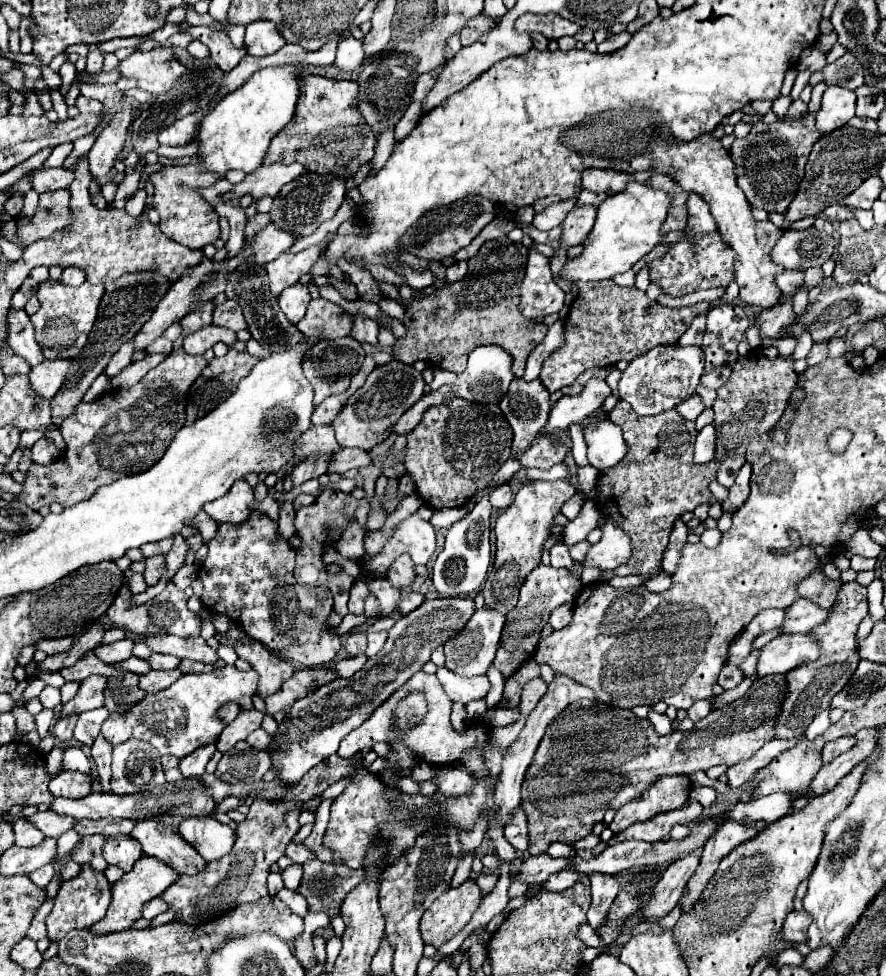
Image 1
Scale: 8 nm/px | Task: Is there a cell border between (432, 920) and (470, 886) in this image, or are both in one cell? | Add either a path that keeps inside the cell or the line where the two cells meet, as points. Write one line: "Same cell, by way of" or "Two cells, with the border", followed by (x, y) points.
Same cell, by way of (453, 906)

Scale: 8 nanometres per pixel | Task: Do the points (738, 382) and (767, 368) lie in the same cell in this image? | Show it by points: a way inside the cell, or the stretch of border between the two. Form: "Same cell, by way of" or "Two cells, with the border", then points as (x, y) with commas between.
Same cell, by way of (757, 386), (759, 378)

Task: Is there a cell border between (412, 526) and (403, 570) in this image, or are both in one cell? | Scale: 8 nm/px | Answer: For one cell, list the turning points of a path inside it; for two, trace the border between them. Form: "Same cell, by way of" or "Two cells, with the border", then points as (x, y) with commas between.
Two cells, with the border (386, 578), (386, 572), (389, 570), (392, 560), (395, 560), (400, 554), (403, 554), (404, 552), (408, 553), (412, 557), (412, 560), (416, 565)

